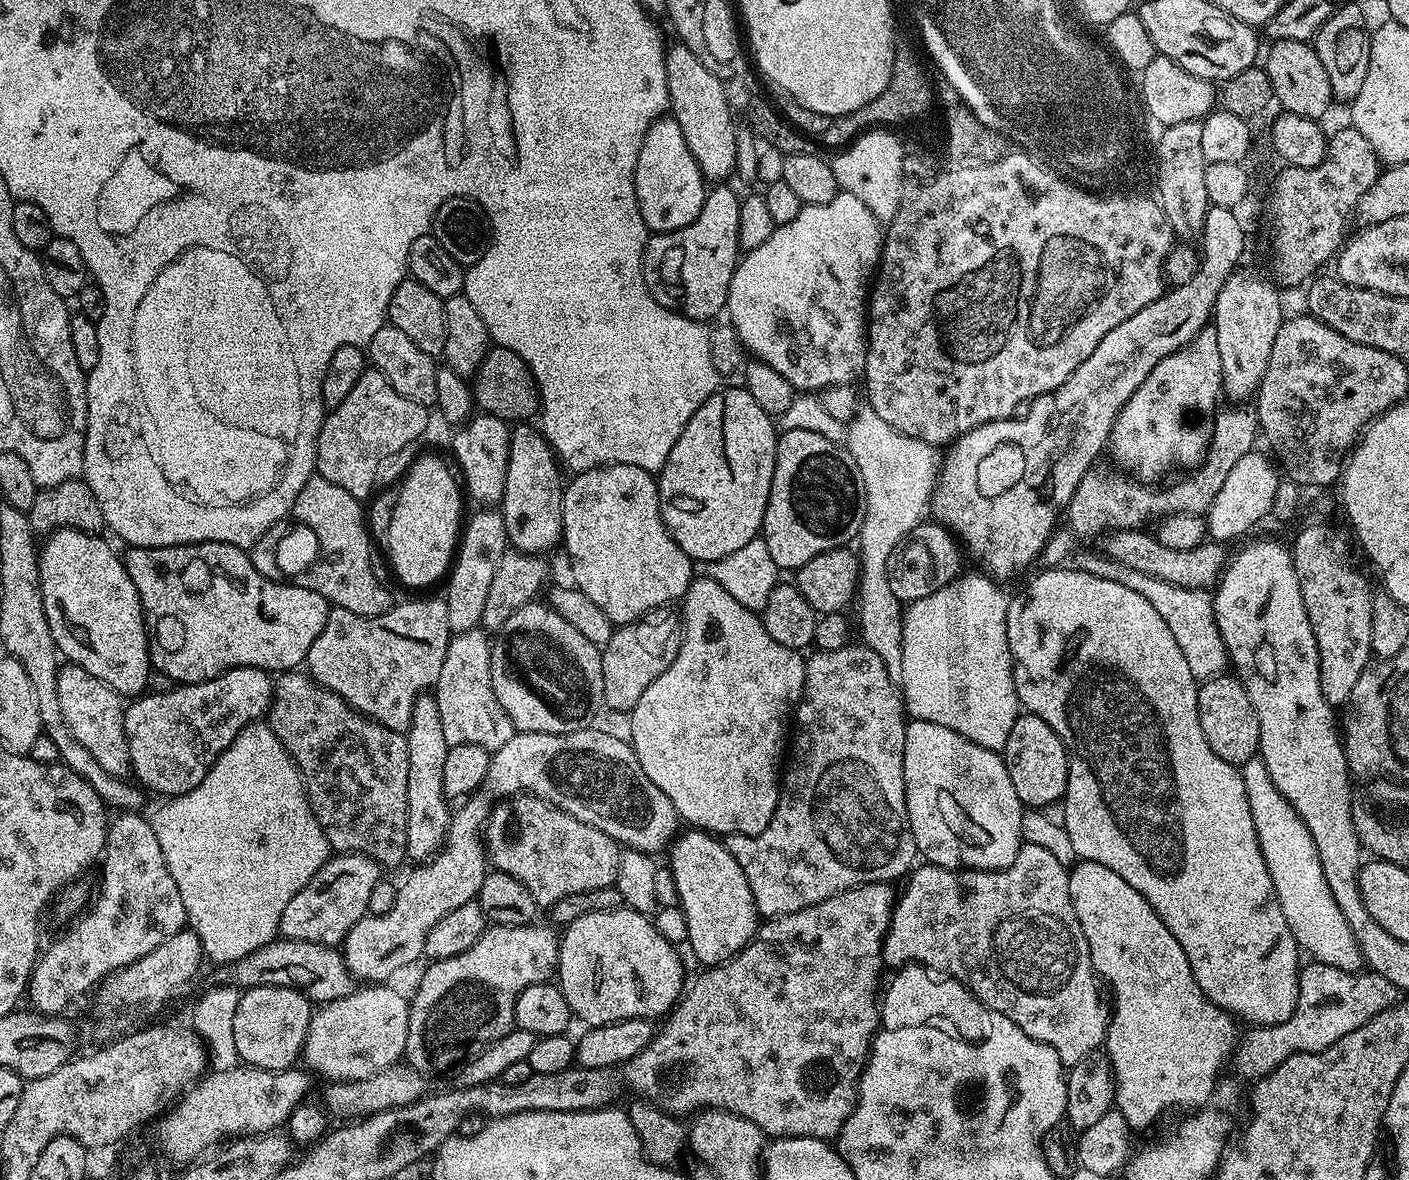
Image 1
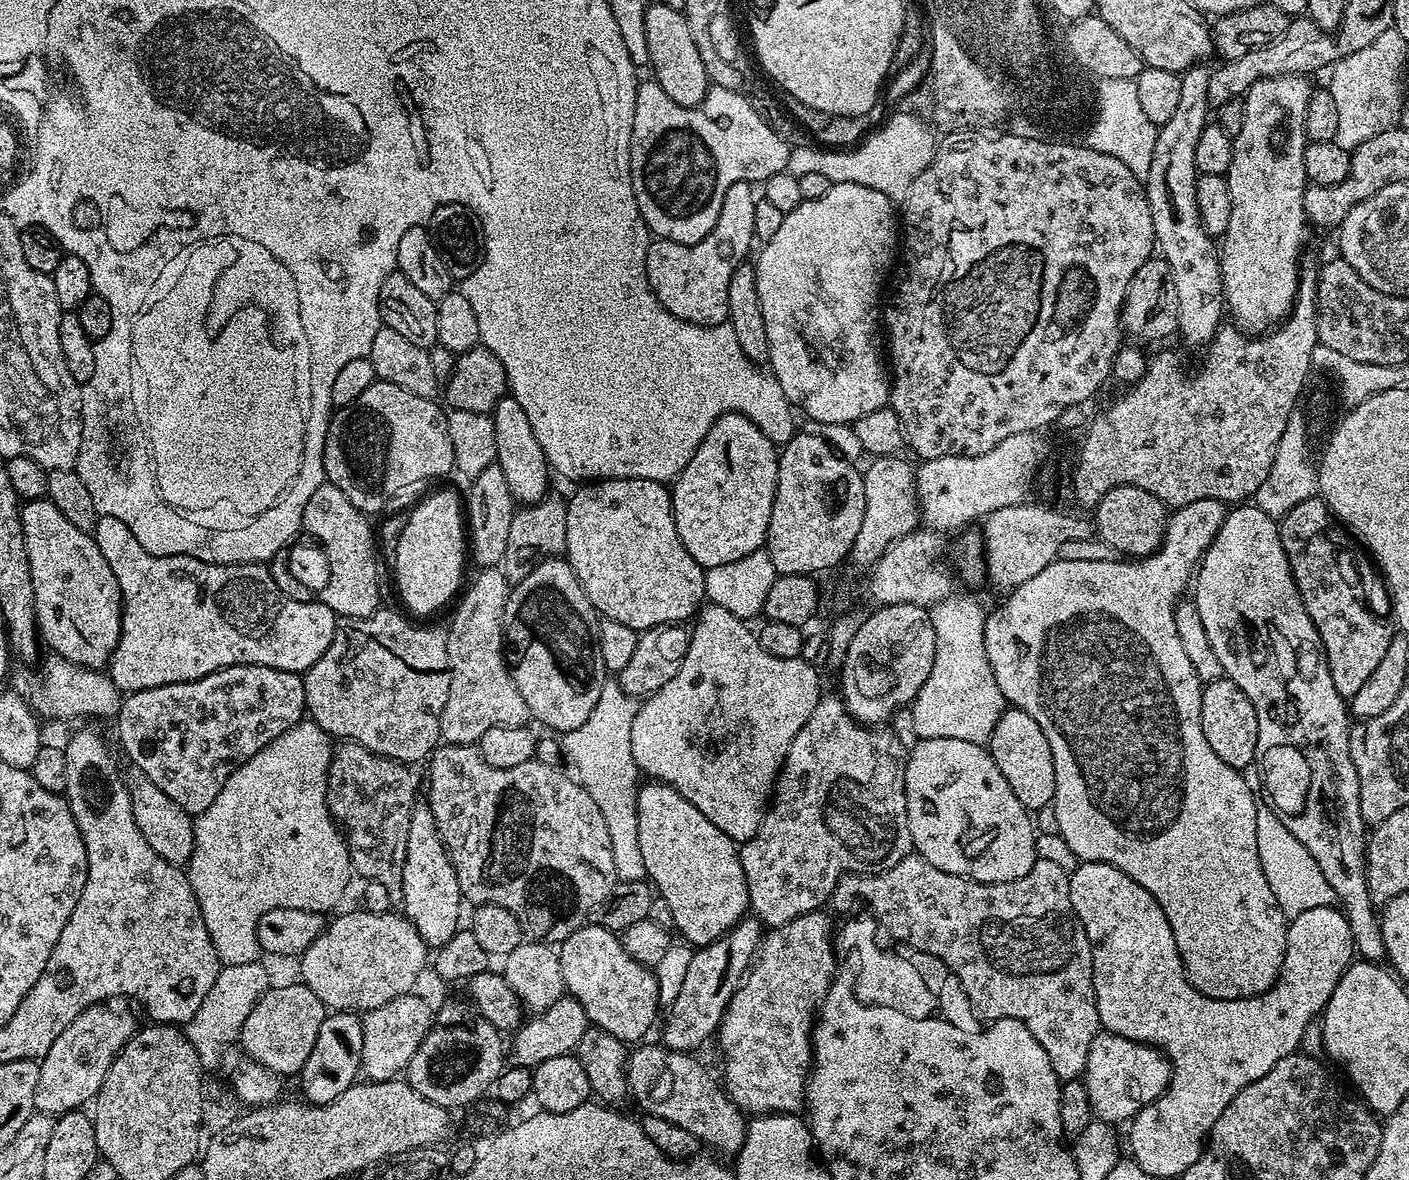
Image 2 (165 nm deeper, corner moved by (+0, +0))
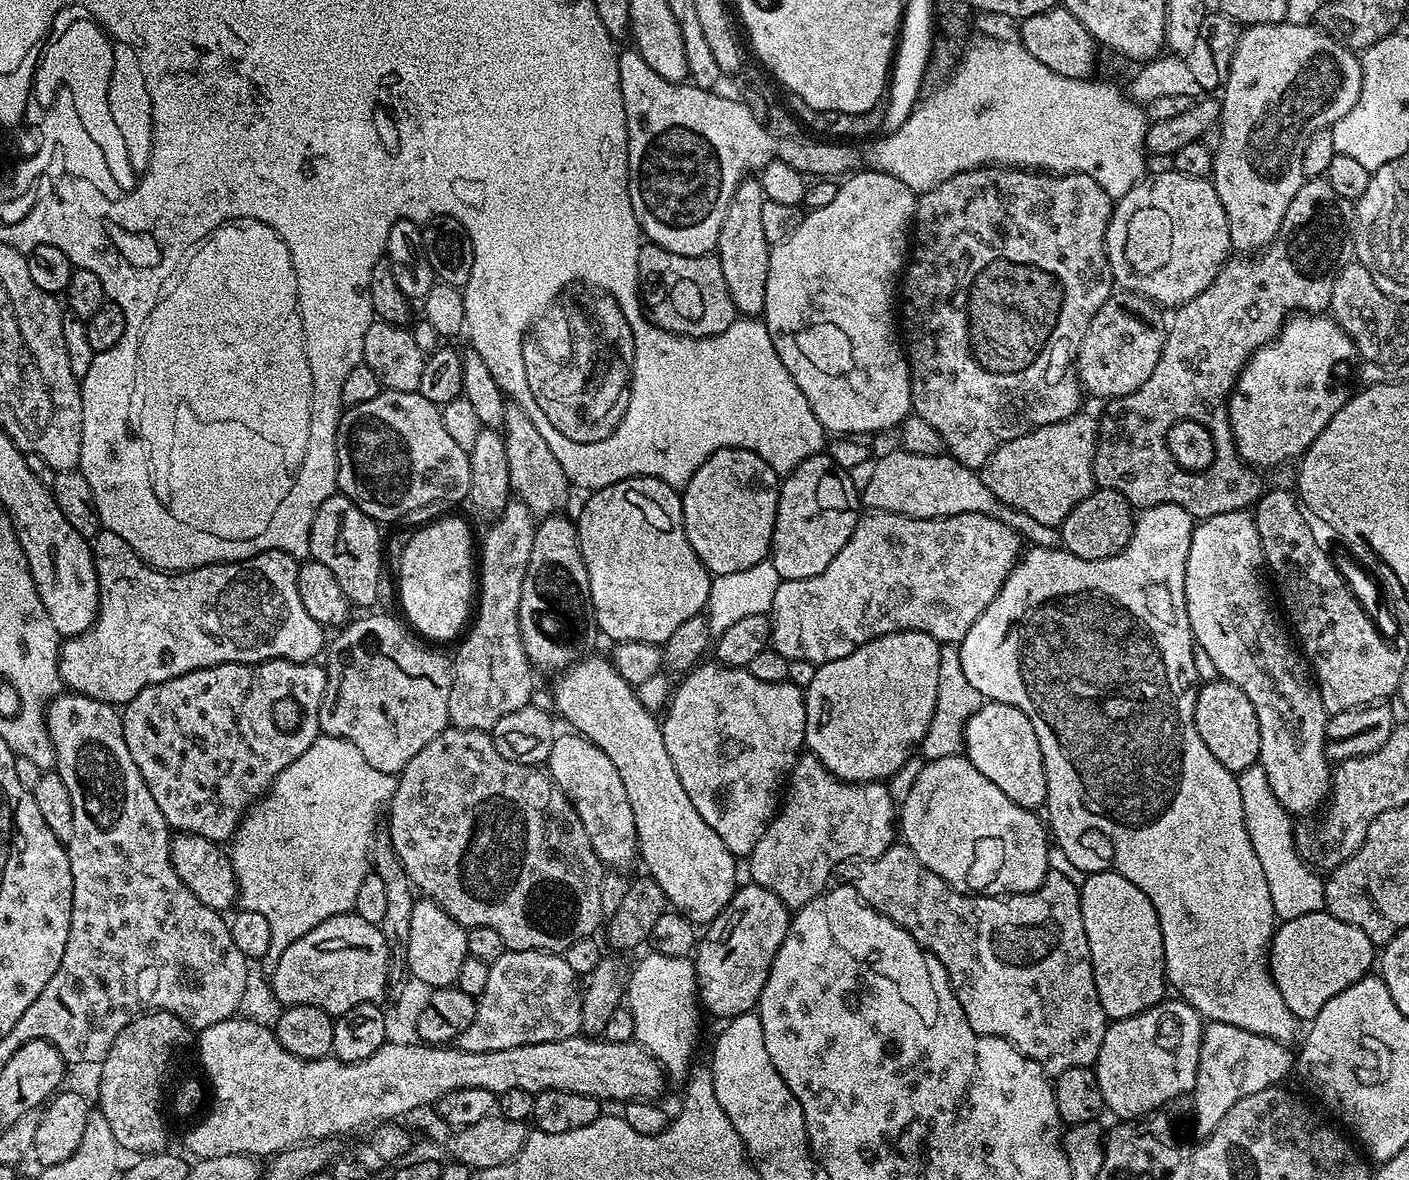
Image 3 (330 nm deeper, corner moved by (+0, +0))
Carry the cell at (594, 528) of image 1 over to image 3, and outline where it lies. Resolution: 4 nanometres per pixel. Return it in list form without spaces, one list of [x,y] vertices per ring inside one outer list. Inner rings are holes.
[[[631,476],[622,482],[614,482],[605,488],[597,488],[589,496],[592,497],[581,506],[580,517],[575,517],[574,523],[576,541],[580,544],[580,553],[584,559],[586,574],[590,578],[590,598],[592,599],[592,609],[596,615],[595,627],[599,631],[601,628],[609,636],[609,641],[612,642],[625,640],[626,642],[646,642],[647,644],[662,646],[670,638],[670,634],[674,634],[674,630],[678,630],[678,626],[682,626],[682,622],[686,622],[686,618],[694,618],[705,611],[712,585],[712,576],[708,567],[700,561],[698,554],[692,549],[686,538],[684,502],[681,493],[658,478]]]

